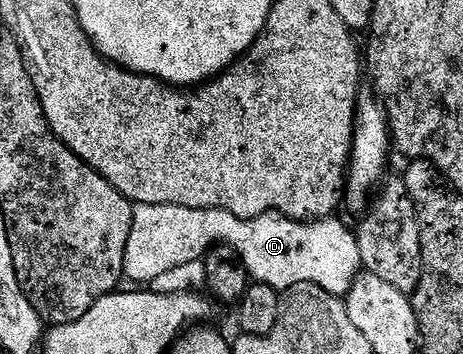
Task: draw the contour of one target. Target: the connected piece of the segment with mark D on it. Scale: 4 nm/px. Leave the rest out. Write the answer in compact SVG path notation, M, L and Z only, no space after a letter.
M136 204L132 207L130 240L126 240L124 278L132 281L132 284L148 284L159 275L173 271L182 264L203 259L213 246L234 248L234 252L242 256L252 282L261 282L281 292L298 284L314 284L331 294L345 296L351 292L352 285L362 273L364 264L353 227L351 225L348 227L340 216L301 220L273 212L257 218L239 218L229 210L182 208L170 204Z

